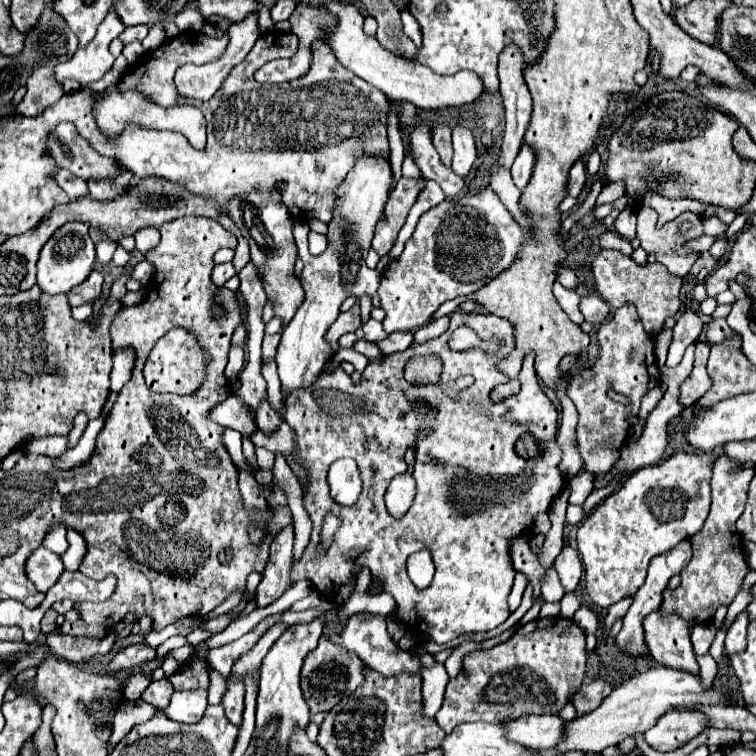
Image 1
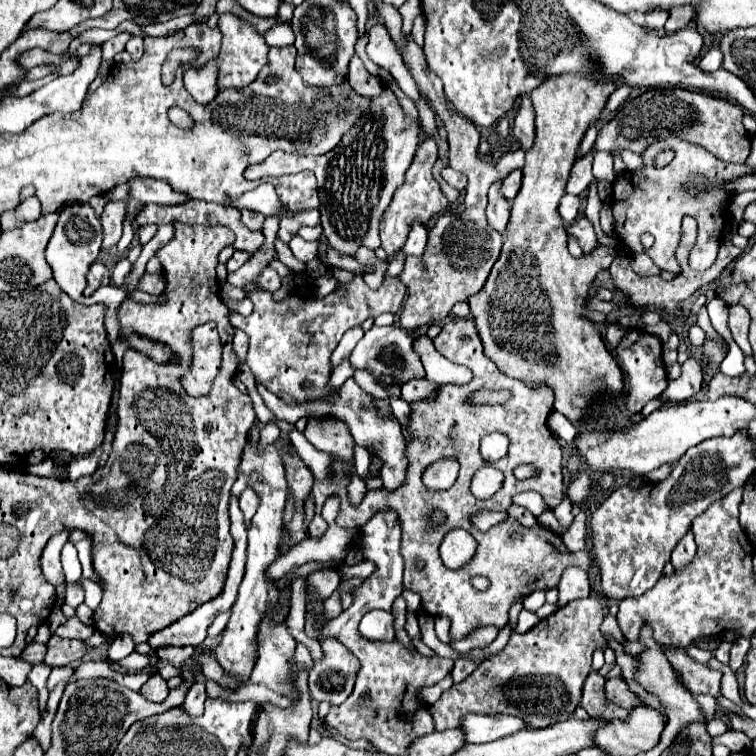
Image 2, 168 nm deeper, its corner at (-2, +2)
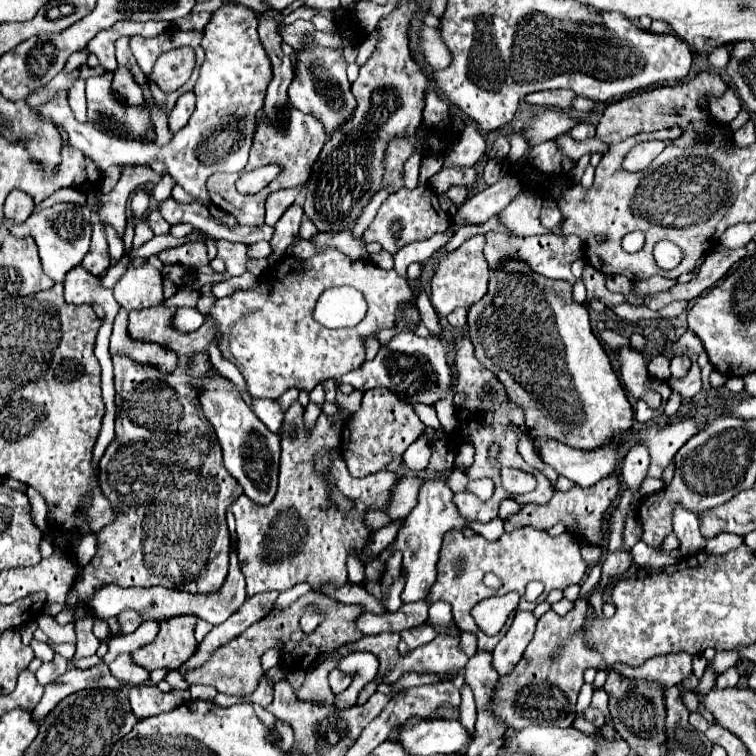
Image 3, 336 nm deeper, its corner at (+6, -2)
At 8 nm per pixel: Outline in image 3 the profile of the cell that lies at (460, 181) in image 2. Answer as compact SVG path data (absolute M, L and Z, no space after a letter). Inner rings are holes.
M452 187L448 193L446 193L448 197L450 197L450 201L454 203L454 205L462 205L466 199L468 199L468 195L470 195L470 189L468 187Z

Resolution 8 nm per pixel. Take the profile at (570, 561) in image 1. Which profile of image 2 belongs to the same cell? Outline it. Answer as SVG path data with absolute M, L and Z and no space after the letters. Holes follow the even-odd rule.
M568 567L558 583L558 607L564 607L570 601L590 595L590 581L588 573L580 567Z

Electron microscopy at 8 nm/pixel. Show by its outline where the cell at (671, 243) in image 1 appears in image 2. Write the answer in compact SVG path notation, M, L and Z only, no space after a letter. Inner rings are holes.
M668 137L664 141L652 143L644 155L644 169L640 173L624 173L616 179L614 183L614 193L612 193L612 211L614 211L614 231L622 239L624 247L630 249L632 253L642 253L640 237L644 233L650 233L656 243L646 251L652 261L660 267L666 269L674 275L680 273L680 265L674 259L674 251L678 247L678 237L680 237L680 223L684 215L692 215L698 221L698 241L690 253L690 267L696 271L706 271L718 255L720 247L720 237L722 229L726 225L726 207L732 199L730 193L722 191L722 179L732 179L738 175L750 173L746 165L732 165L716 159L712 153L704 151L700 145L684 143L682 139ZM672 149L676 155L666 167L656 167L656 155L660 151Z

